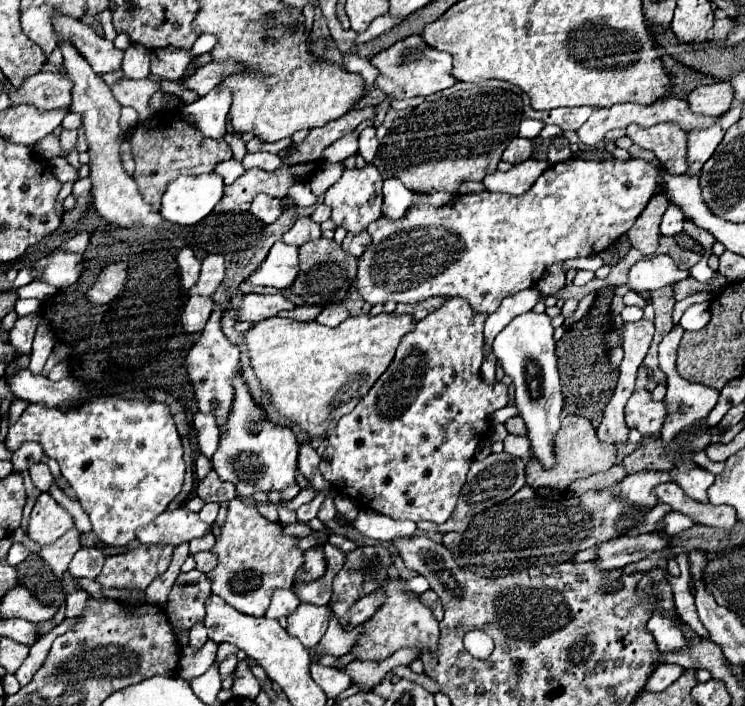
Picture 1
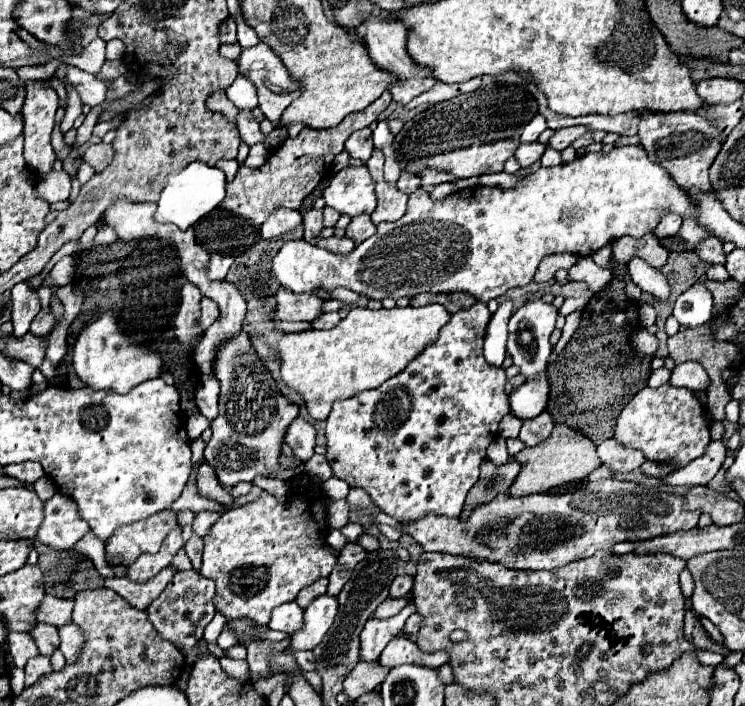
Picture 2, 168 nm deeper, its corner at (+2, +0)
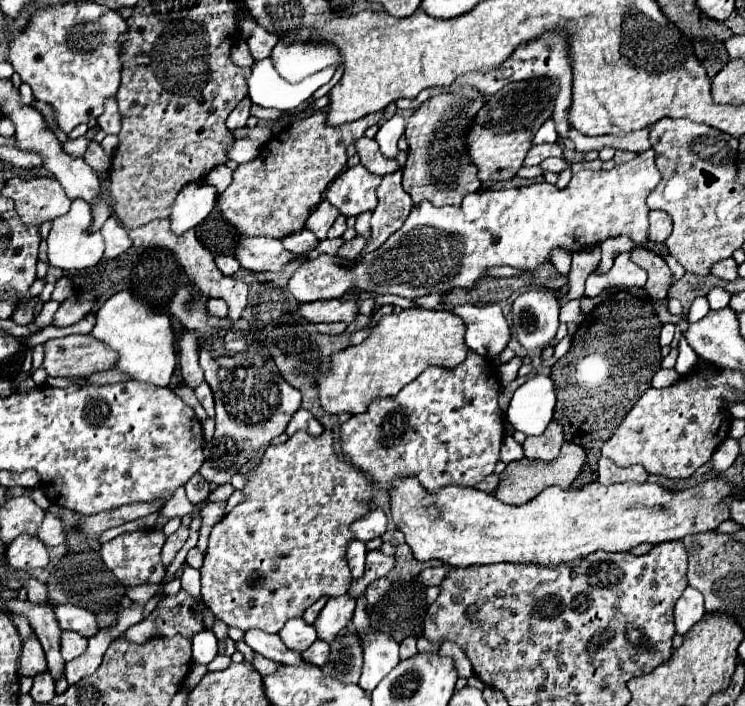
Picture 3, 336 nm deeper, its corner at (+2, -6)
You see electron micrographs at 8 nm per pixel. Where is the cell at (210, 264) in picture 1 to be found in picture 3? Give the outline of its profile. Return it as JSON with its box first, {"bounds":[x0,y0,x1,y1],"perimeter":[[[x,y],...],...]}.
{"bounds":[215,254,239,276],"perimeter":[[[221,254],[215,258],[215,264],[217,268],[225,274],[225,276],[233,276],[237,270],[239,270],[239,262],[233,258],[233,256],[227,256],[227,254]]]}

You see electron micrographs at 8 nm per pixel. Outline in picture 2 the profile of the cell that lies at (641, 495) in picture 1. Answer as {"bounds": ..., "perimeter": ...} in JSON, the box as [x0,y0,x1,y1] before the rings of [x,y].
{"bounds":[663,440,727,486],"perimeter":[[[715,440],[707,446],[705,454],[685,468],[675,470],[673,474],[665,476],[663,480],[673,486],[705,486],[721,468],[723,460],[727,458],[727,446],[723,440]]]}

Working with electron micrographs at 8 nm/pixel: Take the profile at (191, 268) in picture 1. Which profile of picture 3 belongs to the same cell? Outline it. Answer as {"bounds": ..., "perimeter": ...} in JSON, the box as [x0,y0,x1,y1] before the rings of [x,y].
{"bounds":[179,328,203,388],"perimeter":[[[181,328],[181,334],[179,334],[179,366],[181,366],[183,380],[189,388],[195,388],[203,382],[203,370],[199,366],[197,330]]]}

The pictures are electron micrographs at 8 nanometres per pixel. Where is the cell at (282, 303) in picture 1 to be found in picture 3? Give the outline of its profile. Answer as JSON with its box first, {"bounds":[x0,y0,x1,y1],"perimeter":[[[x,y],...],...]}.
{"bounds":[299,300,357,324],"perimeter":[[[329,300],[329,302],[309,302],[299,304],[299,314],[317,324],[317,322],[351,322],[357,316],[355,300]]]}

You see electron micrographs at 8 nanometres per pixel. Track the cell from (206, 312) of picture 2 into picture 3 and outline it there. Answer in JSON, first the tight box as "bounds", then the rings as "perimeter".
{"bounds":[207,300,227,318],"perimeter":[[[209,300],[207,302],[207,314],[215,318],[225,318],[227,316],[227,306],[223,300]]]}

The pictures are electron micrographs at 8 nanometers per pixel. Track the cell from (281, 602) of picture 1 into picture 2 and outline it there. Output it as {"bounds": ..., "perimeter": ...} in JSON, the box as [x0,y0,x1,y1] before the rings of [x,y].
{"bounds":[269,602,303,636],"perimeter":[[[293,602],[293,604],[281,604],[281,608],[273,610],[269,628],[285,632],[289,636],[299,632],[303,628],[303,610],[297,606],[297,602]]]}

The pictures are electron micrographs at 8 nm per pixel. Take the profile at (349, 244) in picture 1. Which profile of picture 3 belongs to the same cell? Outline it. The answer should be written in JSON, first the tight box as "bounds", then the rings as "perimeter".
{"bounds":[355,212,371,240],"perimeter":[[[365,212],[365,214],[359,214],[359,216],[357,216],[357,222],[355,222],[357,236],[365,236],[367,240],[371,238],[371,224],[369,224],[369,218],[371,218],[371,212]]]}

